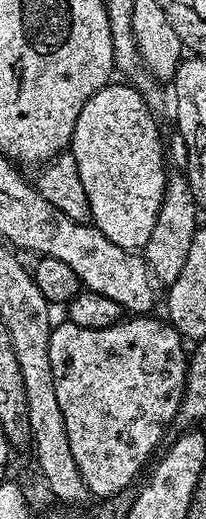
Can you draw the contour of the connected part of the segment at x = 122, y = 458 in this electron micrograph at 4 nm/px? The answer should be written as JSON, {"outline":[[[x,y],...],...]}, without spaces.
{"outline":[[[137,314],[103,330],[87,330],[62,322],[49,334],[51,374],[55,374],[55,395],[63,409],[63,422],[67,422],[71,455],[75,457],[75,466],[79,466],[79,474],[83,474],[83,482],[97,498],[117,496],[134,487],[133,479],[145,463],[150,463],[149,455],[158,451],[157,443],[164,438],[165,427],[172,425],[183,398],[187,348],[170,323],[153,318],[149,314]]]}

